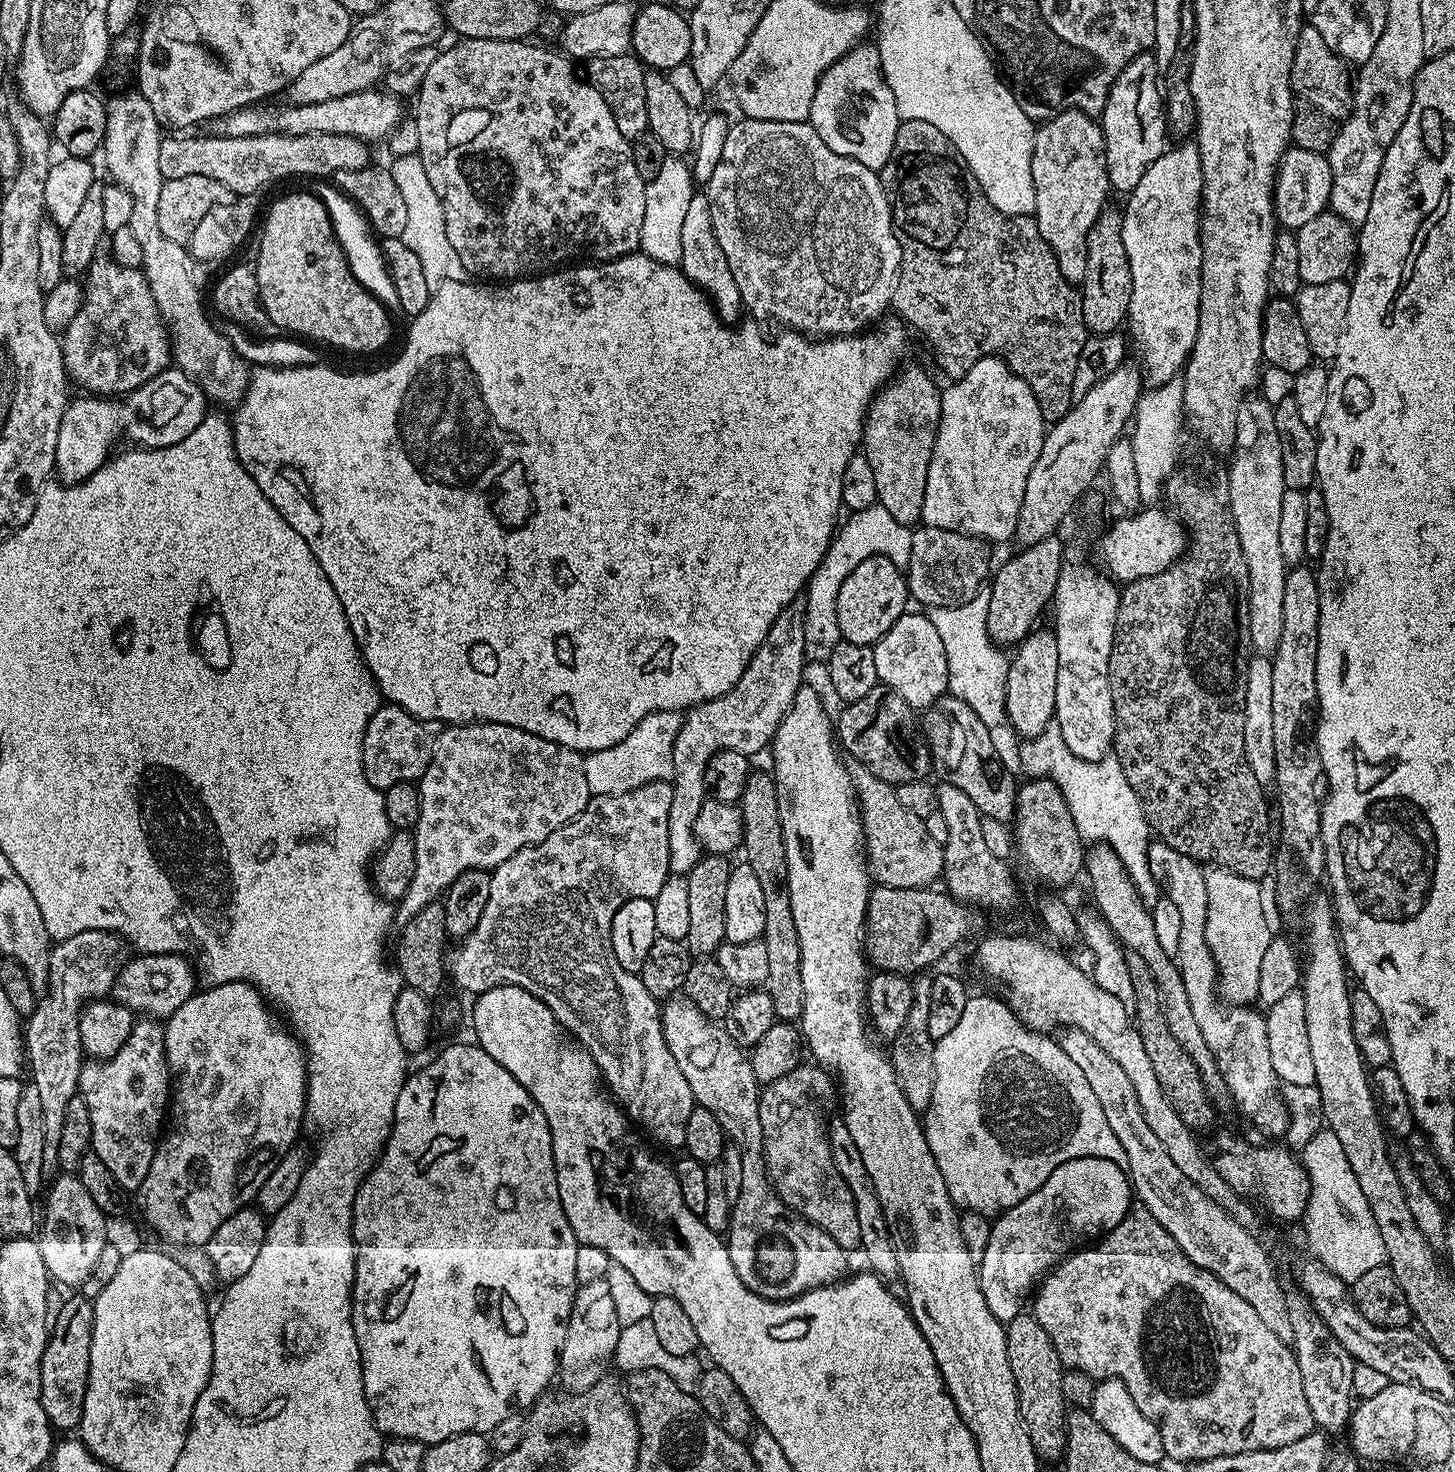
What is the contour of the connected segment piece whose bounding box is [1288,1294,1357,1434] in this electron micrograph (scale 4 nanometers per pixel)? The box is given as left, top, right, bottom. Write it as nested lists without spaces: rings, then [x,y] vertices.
[[[1303,1294],[1289,1295],[1288,1309],[1290,1310],[1290,1326],[1294,1326],[1294,1338],[1290,1345],[1296,1354],[1298,1370],[1302,1370],[1302,1390],[1306,1393],[1306,1402],[1310,1406],[1312,1423],[1325,1433],[1340,1432],[1349,1427],[1354,1407],[1354,1370],[1357,1363],[1330,1334],[1330,1326],[1322,1322],[1315,1308]]]

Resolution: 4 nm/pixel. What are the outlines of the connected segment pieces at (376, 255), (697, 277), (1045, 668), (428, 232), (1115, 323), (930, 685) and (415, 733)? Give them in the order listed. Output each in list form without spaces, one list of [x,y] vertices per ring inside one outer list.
[[[328,182],[317,184],[320,185],[314,188],[314,194],[322,201],[330,214],[332,225],[336,231],[336,237],[346,254],[346,258],[350,262],[350,270],[354,274],[354,278],[358,278],[358,282],[362,282],[365,290],[370,294],[374,294],[374,298],[378,298],[381,304],[388,309],[389,313],[399,313],[400,303],[398,302],[398,293],[394,291],[394,282],[390,282],[390,274],[384,261],[382,244],[374,235],[372,227],[368,224],[368,220],[339,188]]]
[[[693,194],[690,198],[690,207],[686,209],[686,219],[682,222],[682,258],[678,267],[686,274],[686,278],[690,278],[690,282],[694,282],[706,293],[716,309],[716,315],[725,324],[732,326],[741,319],[742,305],[738,285],[734,283],[734,274],[726,263],[726,254],[722,254],[722,246],[718,246],[718,238],[714,238],[707,195]]]
[[[1033,630],[1020,641],[1011,653],[1006,678],[1004,713],[1012,723],[1017,737],[1031,738],[1042,734],[1056,715],[1056,687],[1058,686],[1058,642],[1055,631]]]
[[[419,155],[400,156],[390,171],[402,199],[406,201],[406,230],[403,240],[416,257],[422,262],[422,271],[434,286],[441,284],[445,278],[466,278],[468,271],[462,266],[462,258],[454,251],[450,237],[446,235],[446,218],[442,214],[442,202],[438,194],[434,194],[434,186],[430,186],[430,178],[426,178],[426,166],[422,166]]]
[[[1105,207],[1104,211],[1098,214],[1088,235],[1088,261],[1080,298],[1084,324],[1089,333],[1098,336],[1117,331],[1127,321],[1130,306],[1132,283],[1130,262],[1126,258],[1126,246],[1122,246],[1122,212],[1119,207],[1112,207]]]
[[[905,611],[872,649],[879,683],[898,693],[913,710],[923,710],[948,692],[948,667],[942,637],[934,630],[934,622],[930,622],[927,614],[919,616],[912,611]]]
[[[385,703],[370,718],[362,746],[362,766],[366,782],[381,790],[398,782],[416,782],[423,776],[432,757],[436,737],[442,731],[434,720],[419,720],[396,704]]]

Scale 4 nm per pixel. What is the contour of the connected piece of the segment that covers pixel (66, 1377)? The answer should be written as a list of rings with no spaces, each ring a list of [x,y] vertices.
[[[79,1294],[72,1295],[57,1312],[55,1309],[40,1367],[42,1410],[46,1410],[46,1418],[53,1429],[57,1433],[64,1432],[60,1434],[71,1433],[68,1432],[71,1428],[73,1431],[80,1427],[90,1370],[90,1338],[94,1322],[92,1301]]]

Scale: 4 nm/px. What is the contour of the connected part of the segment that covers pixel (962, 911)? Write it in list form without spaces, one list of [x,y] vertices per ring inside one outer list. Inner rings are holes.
[[[885,884],[873,887],[869,891],[866,955],[873,969],[882,972],[896,972],[906,977],[923,973],[931,964],[938,963],[951,948],[958,947],[971,932],[979,930],[981,916],[979,911],[973,910],[965,901],[955,900],[948,895],[947,891],[932,891],[936,890],[931,887],[891,888]]]

